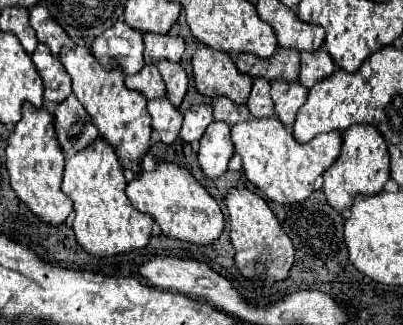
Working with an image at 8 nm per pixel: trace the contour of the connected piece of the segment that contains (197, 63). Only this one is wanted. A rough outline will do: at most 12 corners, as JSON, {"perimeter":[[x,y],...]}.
{"perimeter":[[201,46],[193,54],[199,94],[247,102],[253,82],[229,54]]}

